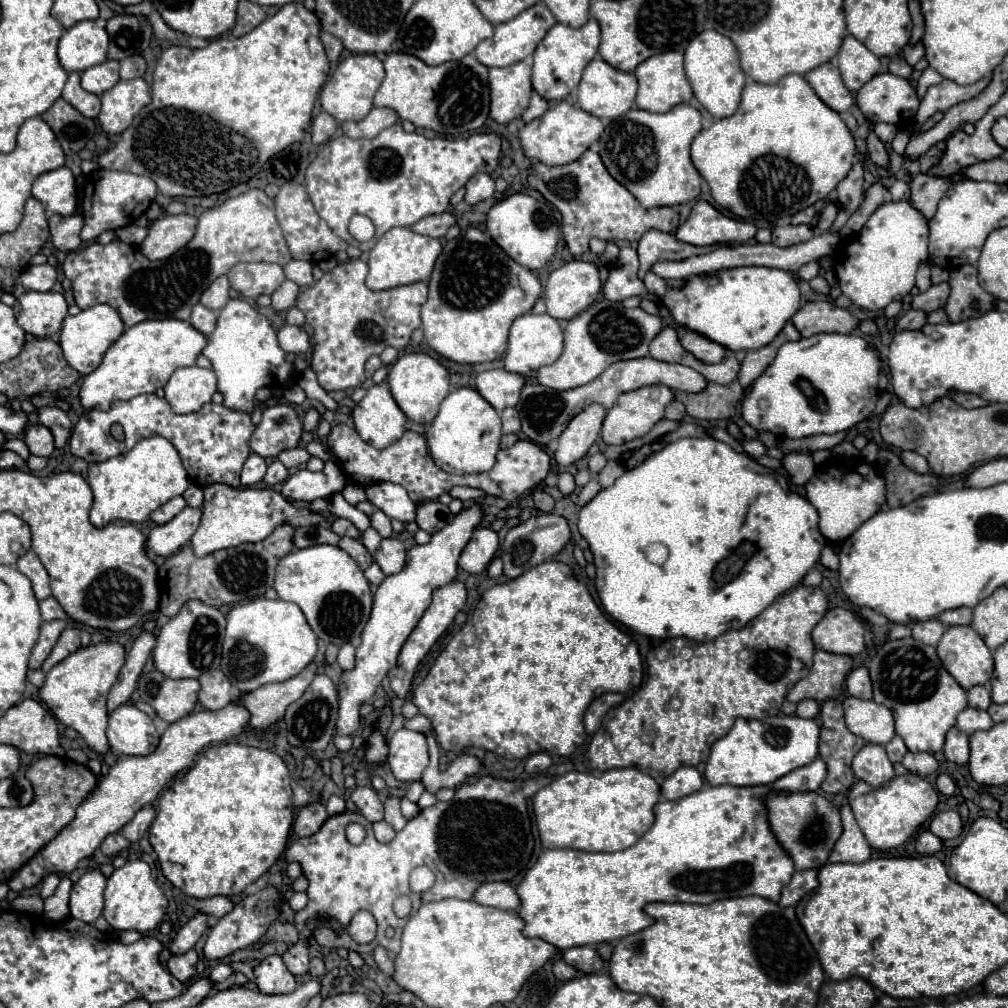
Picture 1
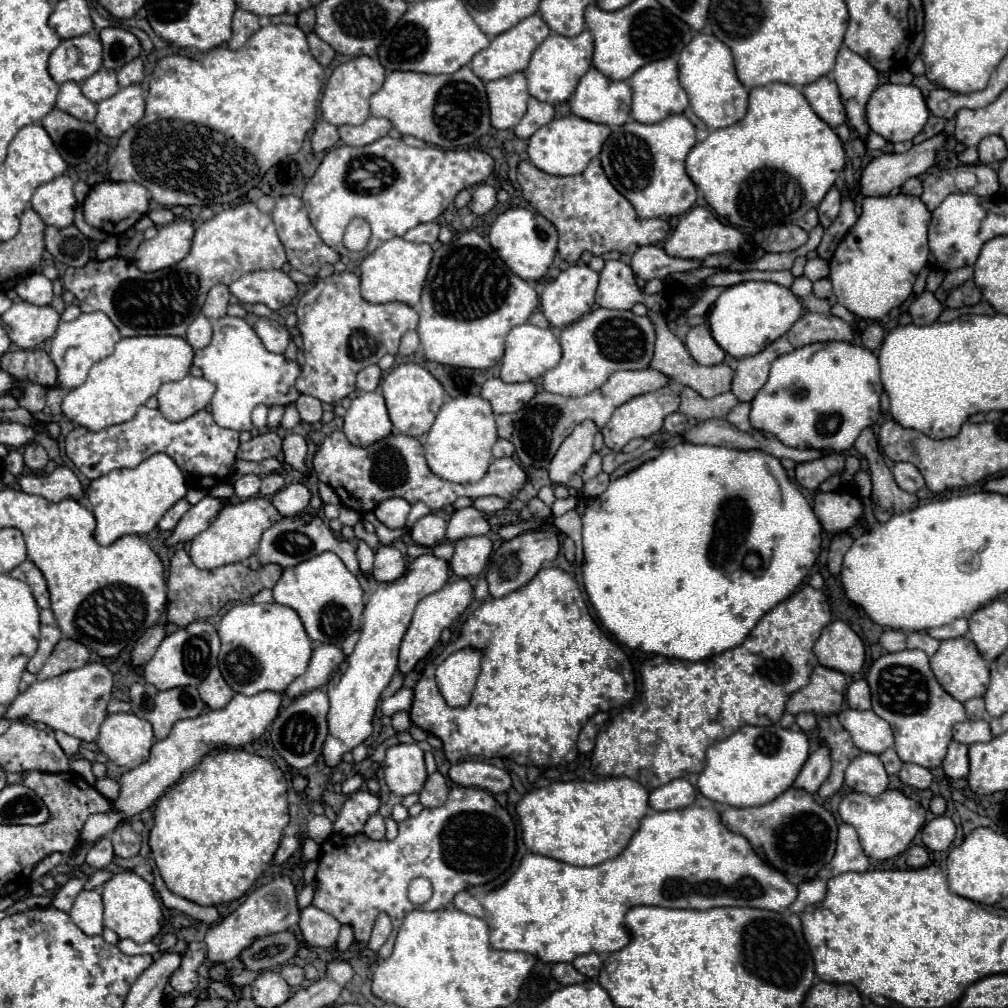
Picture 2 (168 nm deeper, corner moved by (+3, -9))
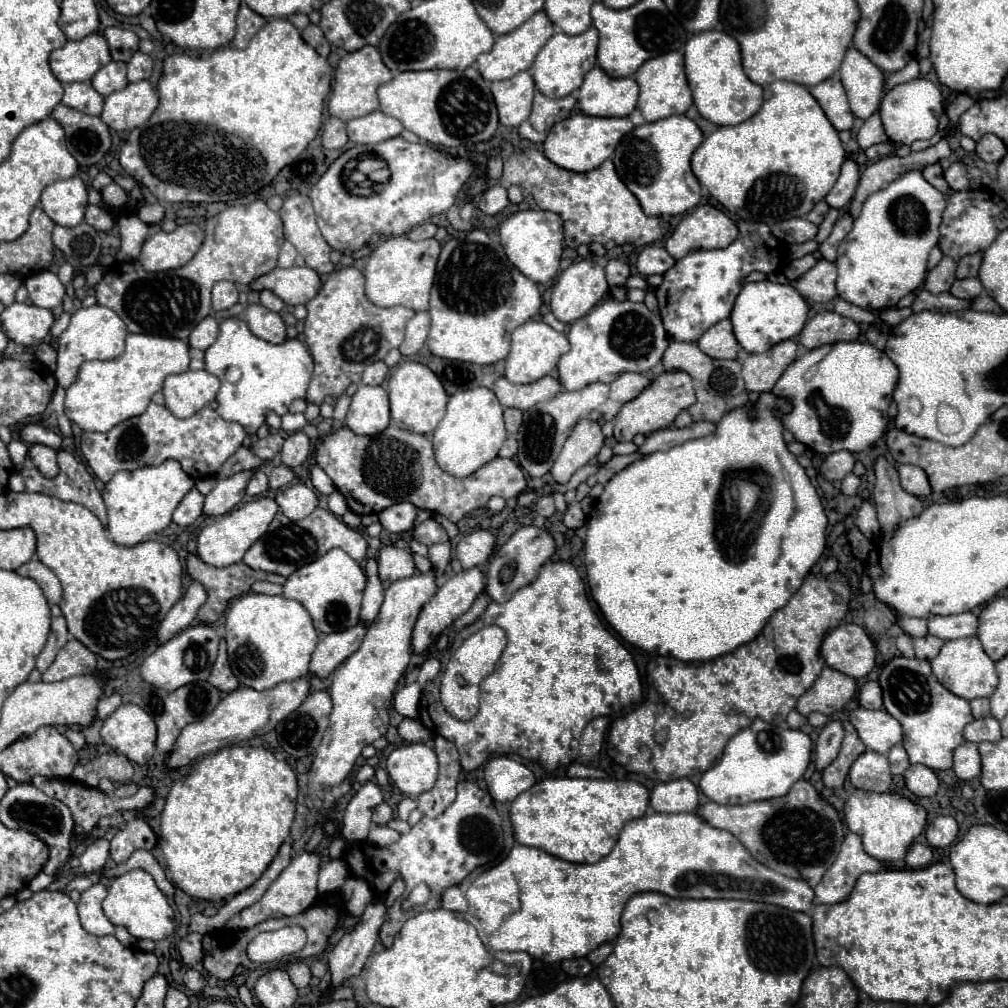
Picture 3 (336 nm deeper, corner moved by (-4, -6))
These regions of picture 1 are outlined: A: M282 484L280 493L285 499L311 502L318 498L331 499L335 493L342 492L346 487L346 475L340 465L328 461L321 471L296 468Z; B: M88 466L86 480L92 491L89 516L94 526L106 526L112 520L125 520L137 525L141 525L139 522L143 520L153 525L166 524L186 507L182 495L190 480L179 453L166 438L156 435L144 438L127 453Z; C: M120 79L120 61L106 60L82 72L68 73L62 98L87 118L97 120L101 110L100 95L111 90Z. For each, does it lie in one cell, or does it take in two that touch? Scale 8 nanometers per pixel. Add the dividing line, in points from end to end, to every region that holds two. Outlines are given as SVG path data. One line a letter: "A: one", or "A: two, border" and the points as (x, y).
A: one
B: two, border (181, 495), (175, 495), (157, 507), (148, 516), (149, 521)
C: two, border (80, 72), (80, 84), (88, 91), (99, 96)

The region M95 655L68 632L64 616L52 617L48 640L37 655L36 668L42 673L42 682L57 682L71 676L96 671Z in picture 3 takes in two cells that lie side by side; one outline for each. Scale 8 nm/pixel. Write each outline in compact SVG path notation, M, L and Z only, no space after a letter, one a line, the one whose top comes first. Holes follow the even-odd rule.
M64 616L52 617L48 640L36 659L36 668L39 672L43 673L49 668L70 637Z
M71 636L49 668L42 673L42 682L57 682L71 676L93 673L96 671L97 658L98 655Z

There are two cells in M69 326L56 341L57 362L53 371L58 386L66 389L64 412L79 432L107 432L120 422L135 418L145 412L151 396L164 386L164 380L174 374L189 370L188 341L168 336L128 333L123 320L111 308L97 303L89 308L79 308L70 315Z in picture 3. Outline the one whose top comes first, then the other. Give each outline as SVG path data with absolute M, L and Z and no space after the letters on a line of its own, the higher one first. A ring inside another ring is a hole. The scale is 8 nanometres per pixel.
M97 303L89 308L79 308L70 315L69 326L56 341L57 362L53 371L58 386L69 388L79 375L80 366L87 361L104 361L123 354L128 330L123 320L111 308Z
M128 333L123 354L104 361L87 361L80 366L76 382L66 389L64 412L79 432L107 432L120 422L145 412L151 396L164 386L164 380L189 370L188 341L168 336Z

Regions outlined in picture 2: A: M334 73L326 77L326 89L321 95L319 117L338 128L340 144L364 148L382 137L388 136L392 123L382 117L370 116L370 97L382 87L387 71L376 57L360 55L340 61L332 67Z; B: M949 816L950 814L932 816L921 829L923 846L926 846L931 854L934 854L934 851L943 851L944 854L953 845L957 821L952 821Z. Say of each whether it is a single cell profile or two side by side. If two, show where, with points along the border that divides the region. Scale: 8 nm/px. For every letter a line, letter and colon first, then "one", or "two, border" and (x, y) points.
A: two, border (371, 116), (360, 124), (341, 124), (337, 127)
B: one

